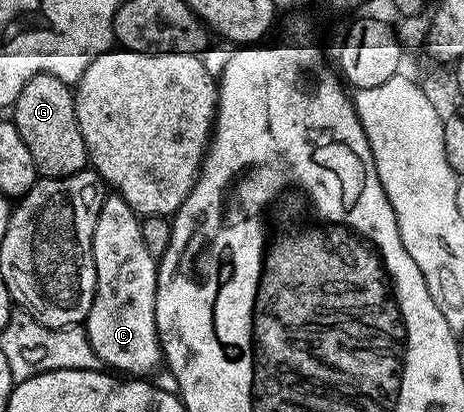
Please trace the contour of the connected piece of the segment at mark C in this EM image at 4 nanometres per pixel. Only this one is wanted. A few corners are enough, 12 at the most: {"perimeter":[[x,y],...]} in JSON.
{"perimeter":[[115,192],[95,220],[83,323],[102,367],[152,375],[158,259]]}

